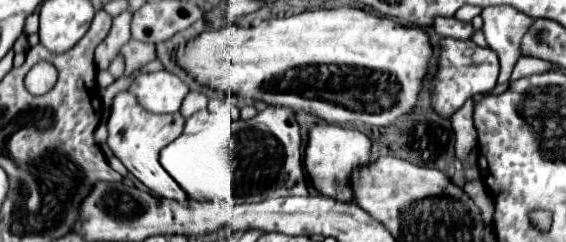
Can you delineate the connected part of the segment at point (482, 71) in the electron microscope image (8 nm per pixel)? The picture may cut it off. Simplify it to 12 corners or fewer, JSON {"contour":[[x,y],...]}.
{"contour":[[444,38],[432,106],[450,116],[494,88],[500,60],[472,40]]}

